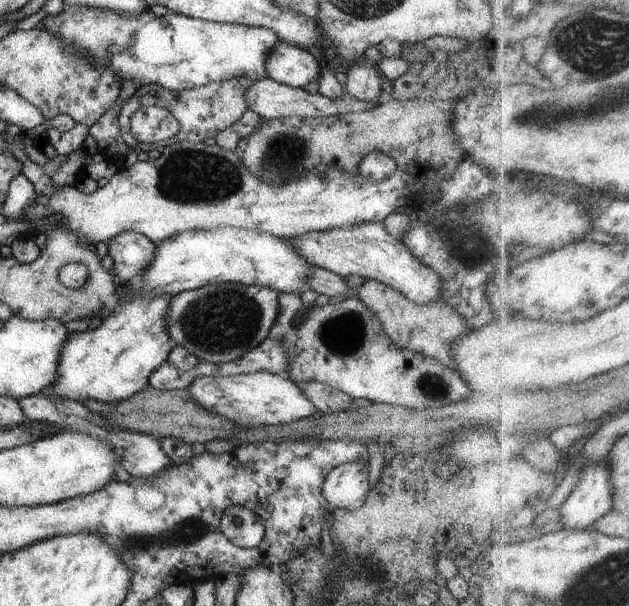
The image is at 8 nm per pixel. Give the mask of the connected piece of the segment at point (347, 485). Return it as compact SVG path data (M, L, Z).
M348 462L326 474L322 484L322 495L327 499L329 507L344 508L354 511L362 507L369 492L368 464Z

